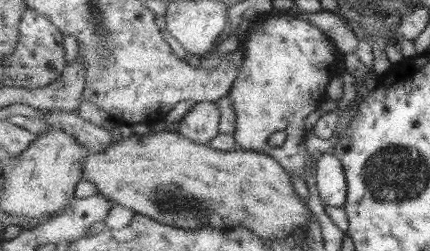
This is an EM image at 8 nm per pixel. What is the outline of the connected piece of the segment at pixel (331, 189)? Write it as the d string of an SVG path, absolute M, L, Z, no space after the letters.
M328 151L322 154L318 181L324 204L345 209L348 203L348 174L337 154Z

